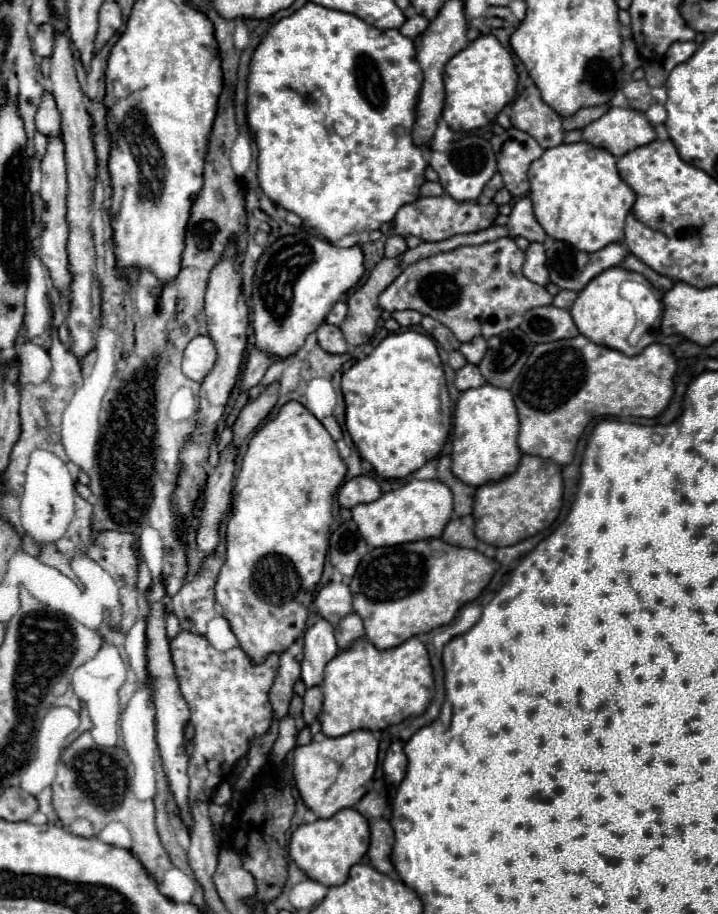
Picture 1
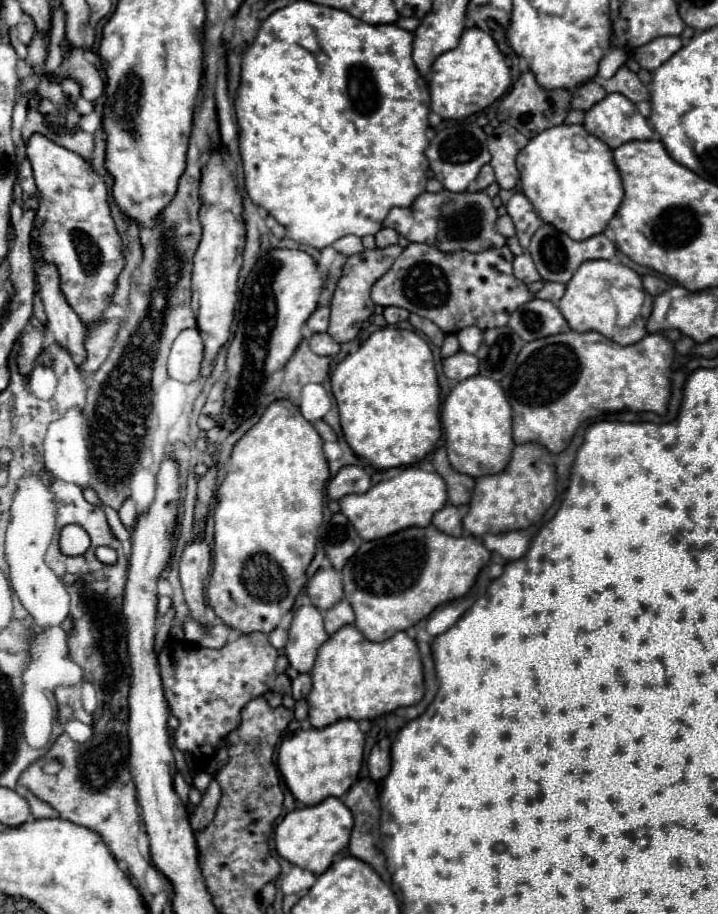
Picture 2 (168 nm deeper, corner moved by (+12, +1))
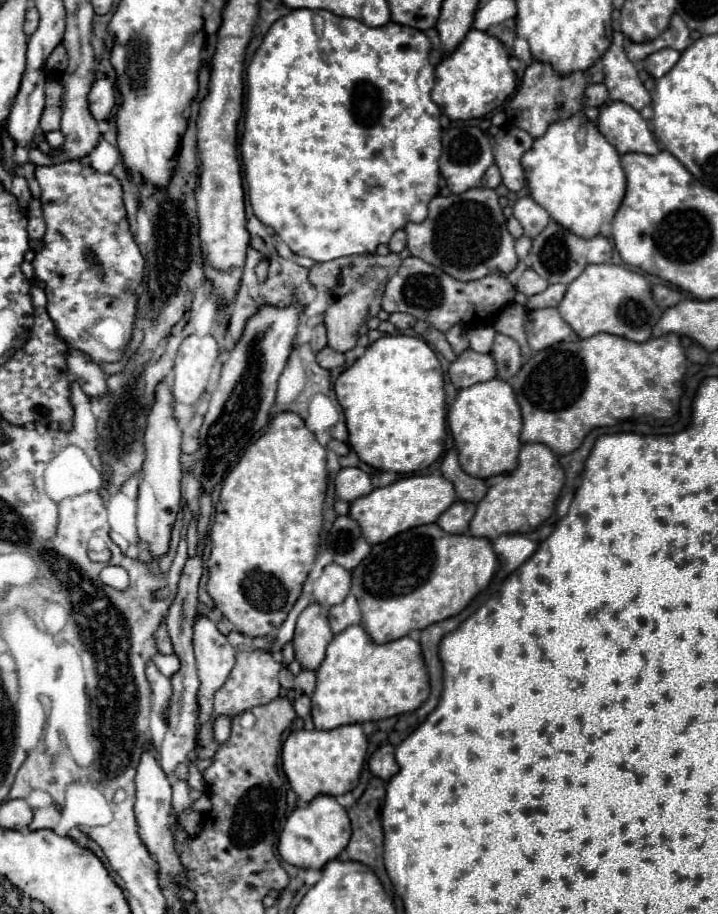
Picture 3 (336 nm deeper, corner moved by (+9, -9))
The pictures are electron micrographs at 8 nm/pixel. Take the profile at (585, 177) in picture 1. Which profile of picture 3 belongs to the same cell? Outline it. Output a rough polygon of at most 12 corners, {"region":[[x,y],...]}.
{"region":[[583,115],[521,157],[531,199],[583,239],[625,195],[617,149]]}

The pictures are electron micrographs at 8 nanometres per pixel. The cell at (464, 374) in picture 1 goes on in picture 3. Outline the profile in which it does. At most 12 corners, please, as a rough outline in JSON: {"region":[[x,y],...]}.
{"region":[[463,351],[449,367],[457,389],[489,381],[491,355]]}

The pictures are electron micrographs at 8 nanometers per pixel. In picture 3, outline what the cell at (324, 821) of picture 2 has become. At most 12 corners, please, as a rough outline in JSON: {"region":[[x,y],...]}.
{"region":[[335,797],[297,807],[279,855],[323,869],[347,847],[351,821]]}

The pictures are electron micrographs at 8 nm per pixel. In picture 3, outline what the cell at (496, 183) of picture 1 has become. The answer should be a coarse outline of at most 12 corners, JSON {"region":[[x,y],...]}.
{"region":[[491,165],[481,179],[481,187],[495,189],[501,183],[497,165]]}

